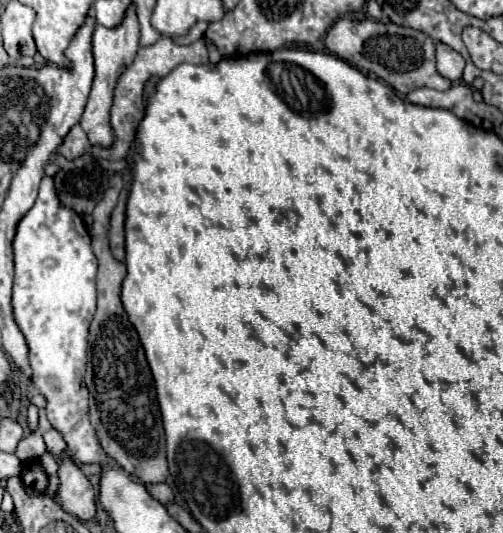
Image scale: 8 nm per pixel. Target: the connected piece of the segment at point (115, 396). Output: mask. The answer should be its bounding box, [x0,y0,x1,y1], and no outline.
[86,173,168,483]

